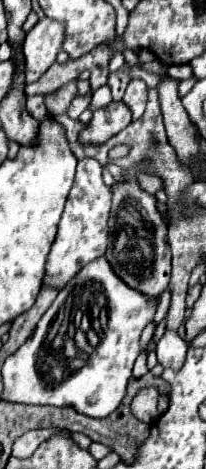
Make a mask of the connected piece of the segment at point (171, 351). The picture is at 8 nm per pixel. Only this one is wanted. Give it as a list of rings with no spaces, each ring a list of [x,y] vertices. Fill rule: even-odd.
[[[165,331],[165,335],[161,337],[161,341],[157,343],[157,361],[165,367],[165,369],[179,369],[185,363],[185,355],[187,355],[187,343],[177,335],[177,331]]]

